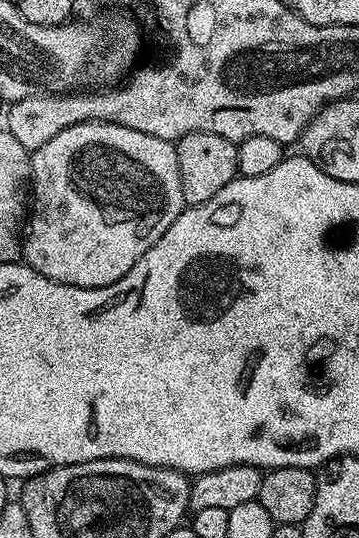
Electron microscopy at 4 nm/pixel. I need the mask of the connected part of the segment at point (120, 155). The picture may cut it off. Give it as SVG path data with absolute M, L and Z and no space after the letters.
M83 121L77 127L69 127L65 131L61 131L61 135L53 135L53 139L49 139L49 143L45 143L45 147L31 153L29 185L33 190L33 200L29 205L29 220L25 225L25 236L21 241L22 260L29 267L33 267L33 271L37 271L57 283L86 289L96 289L105 287L109 283L117 283L117 279L125 276L133 267L133 263L137 263L137 259L141 259L141 255L145 255L145 251L149 251L149 247L153 247L153 243L157 243L157 239L161 239L161 235L165 235L165 231L169 231L173 219L177 219L177 215L185 208L181 195L181 175L177 167L177 151L174 144L165 139L157 139L153 135L145 135L141 131L133 131L133 127L115 125L111 121Z

